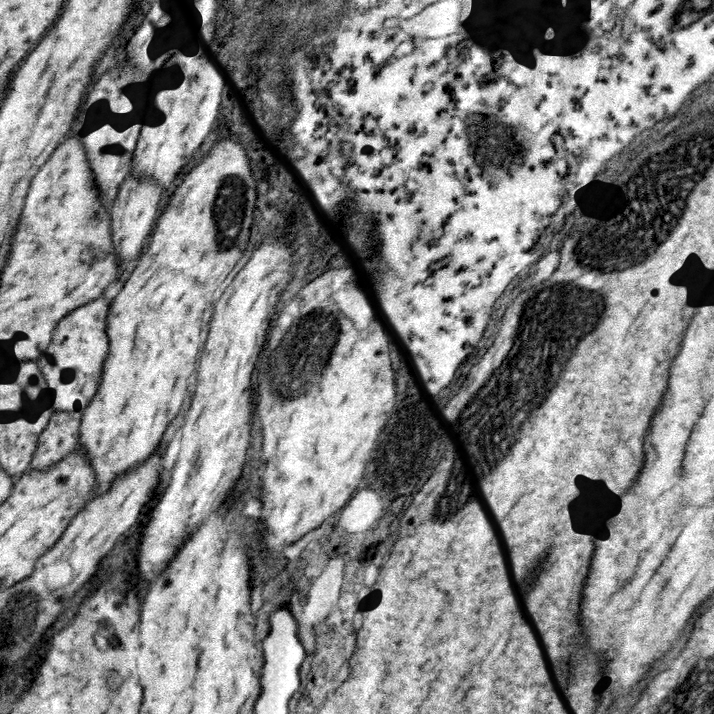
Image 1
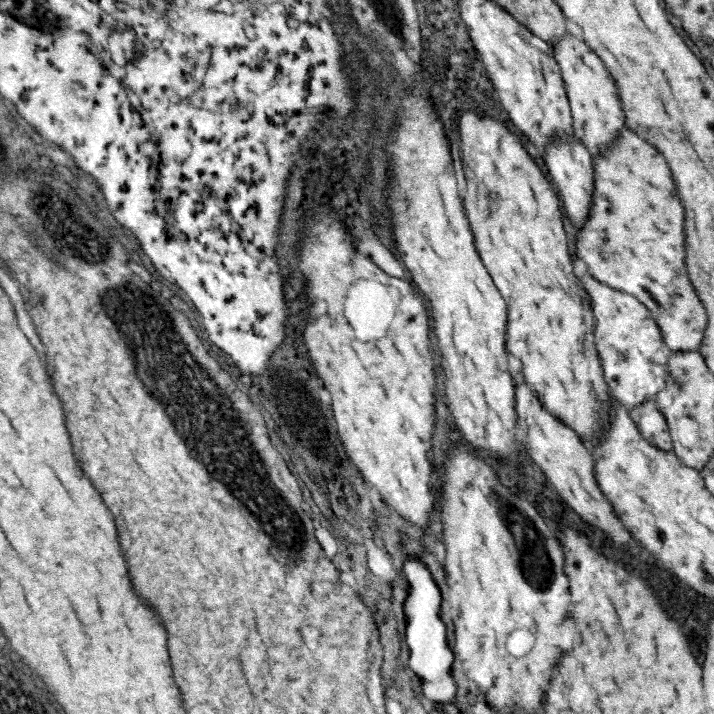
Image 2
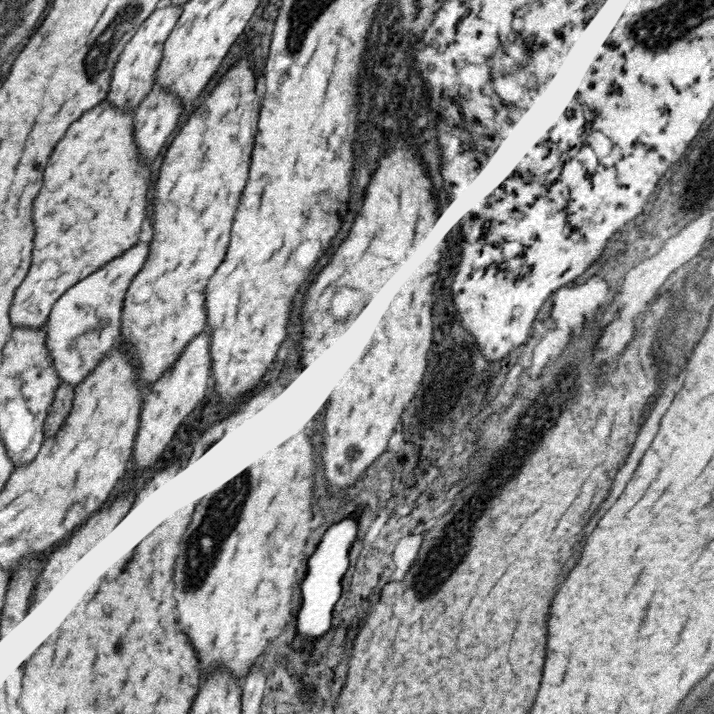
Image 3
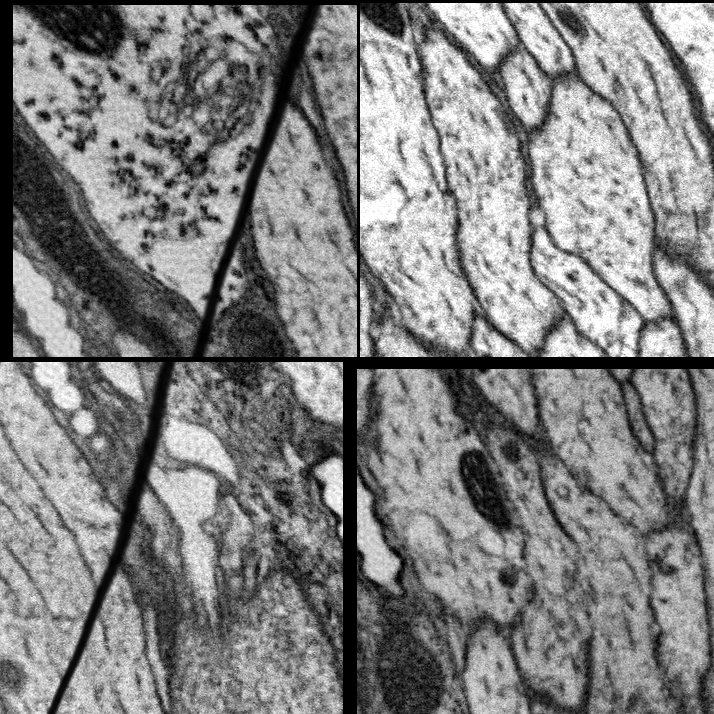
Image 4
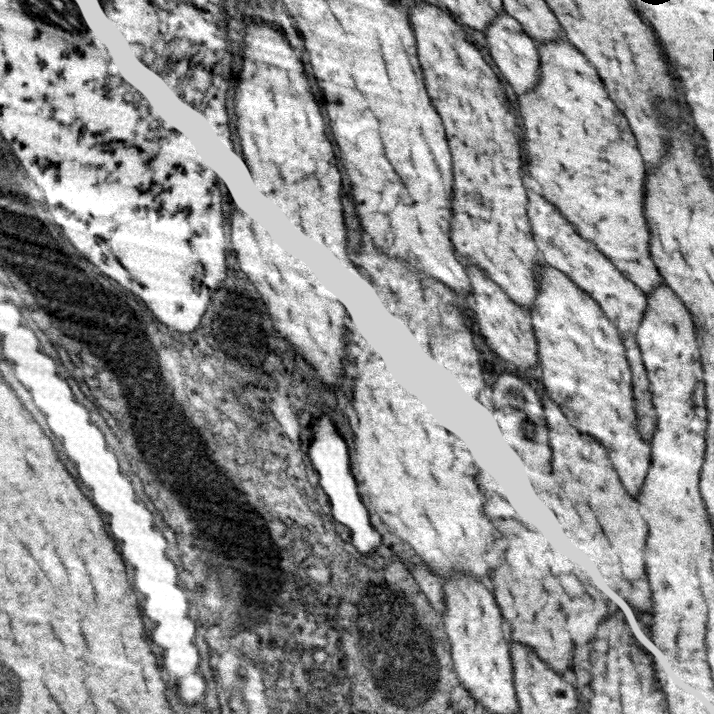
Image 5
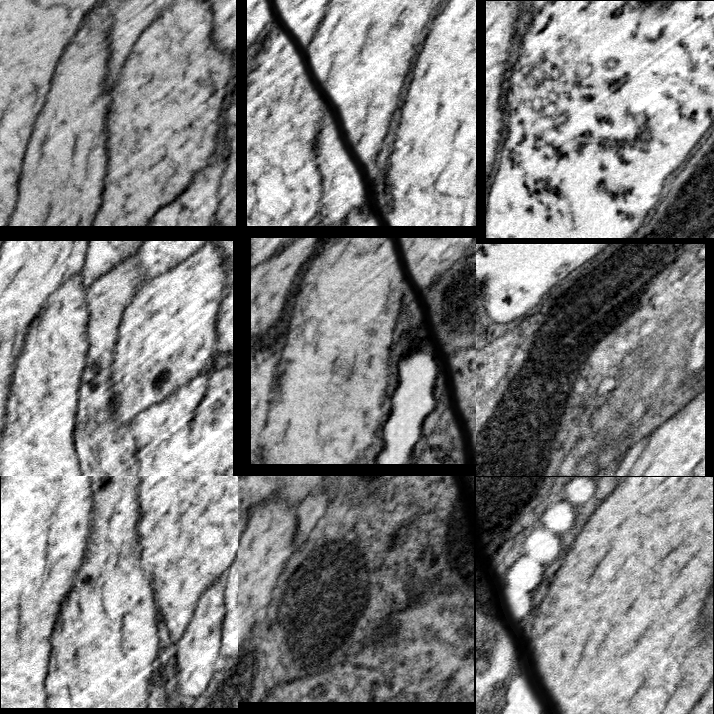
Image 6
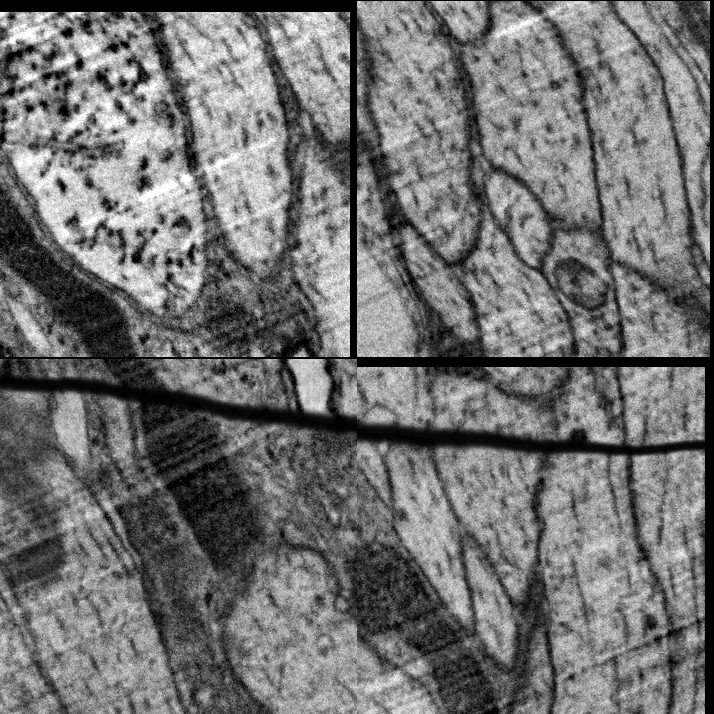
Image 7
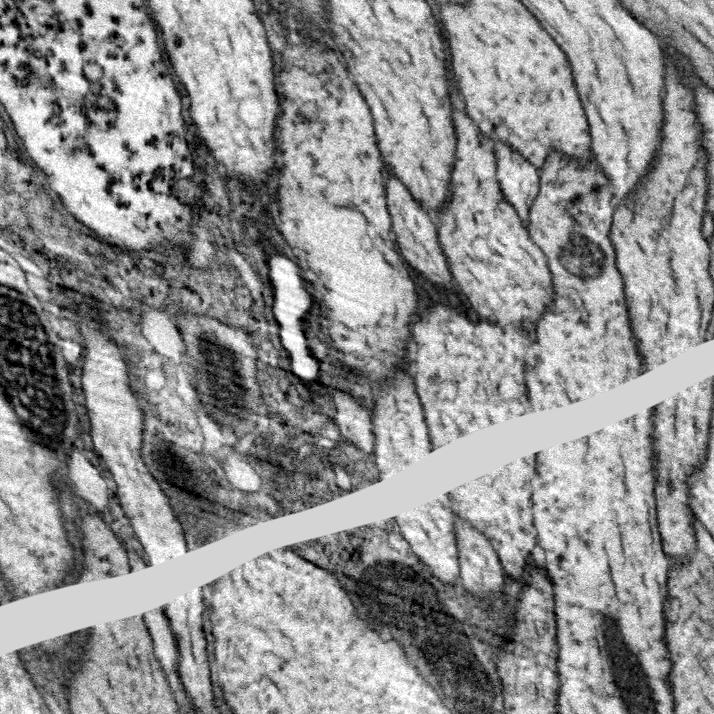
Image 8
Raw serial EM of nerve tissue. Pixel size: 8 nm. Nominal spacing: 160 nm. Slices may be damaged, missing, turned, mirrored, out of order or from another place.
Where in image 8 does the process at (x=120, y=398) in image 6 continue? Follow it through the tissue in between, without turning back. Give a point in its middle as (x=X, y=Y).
(x=487, y=248)

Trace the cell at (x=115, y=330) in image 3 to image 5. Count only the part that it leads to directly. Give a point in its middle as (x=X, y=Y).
(x=558, y=244)

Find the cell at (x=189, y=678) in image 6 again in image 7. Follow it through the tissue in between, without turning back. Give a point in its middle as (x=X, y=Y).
(x=495, y=630)

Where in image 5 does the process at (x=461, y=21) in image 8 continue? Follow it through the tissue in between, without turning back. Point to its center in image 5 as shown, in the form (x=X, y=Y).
(x=579, y=150)

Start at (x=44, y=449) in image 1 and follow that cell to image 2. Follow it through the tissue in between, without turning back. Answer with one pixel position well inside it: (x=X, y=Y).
(x=647, y=417)

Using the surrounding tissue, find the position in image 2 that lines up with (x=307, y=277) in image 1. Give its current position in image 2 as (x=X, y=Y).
(x=421, y=285)

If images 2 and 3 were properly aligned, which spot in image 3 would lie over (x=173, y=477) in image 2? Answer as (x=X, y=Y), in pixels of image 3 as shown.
(x=551, y=487)

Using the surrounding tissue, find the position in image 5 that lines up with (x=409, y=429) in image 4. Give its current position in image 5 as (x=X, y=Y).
(x=406, y=432)

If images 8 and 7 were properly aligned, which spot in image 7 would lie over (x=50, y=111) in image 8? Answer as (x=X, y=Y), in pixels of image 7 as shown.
(x=48, y=148)

